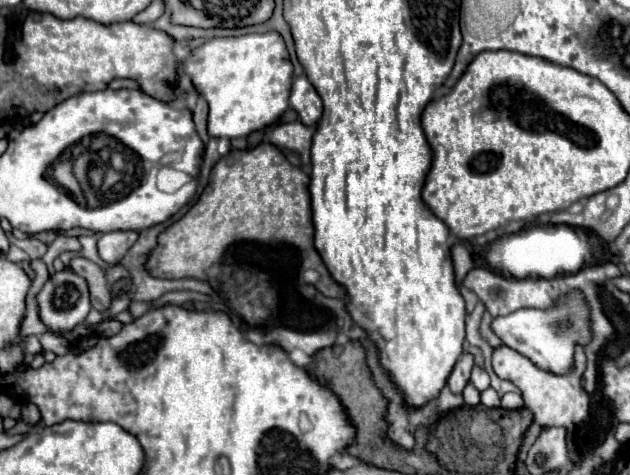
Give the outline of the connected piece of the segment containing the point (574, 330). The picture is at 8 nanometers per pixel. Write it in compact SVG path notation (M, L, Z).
M568 290L568 296L552 308L522 308L508 316L498 316L492 322L492 330L502 338L502 342L532 360L538 368L552 374L568 374L572 370L574 348L588 346L592 340L590 328L590 306L580 290Z

